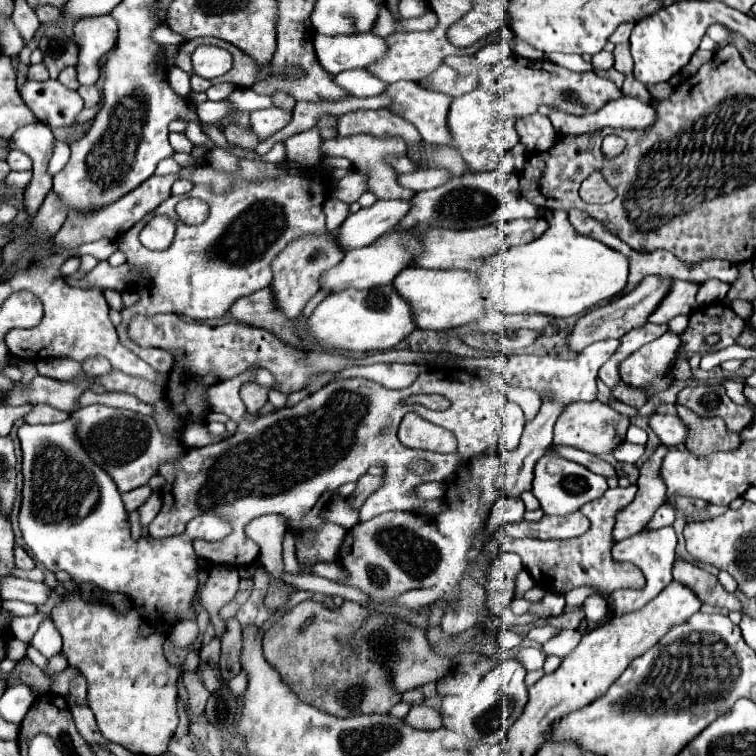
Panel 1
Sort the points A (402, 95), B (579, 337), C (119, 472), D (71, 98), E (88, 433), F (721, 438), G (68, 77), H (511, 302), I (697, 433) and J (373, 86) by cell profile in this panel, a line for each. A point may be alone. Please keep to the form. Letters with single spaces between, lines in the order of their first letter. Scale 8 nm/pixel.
A
B
C E
D
F I
G
H
J

